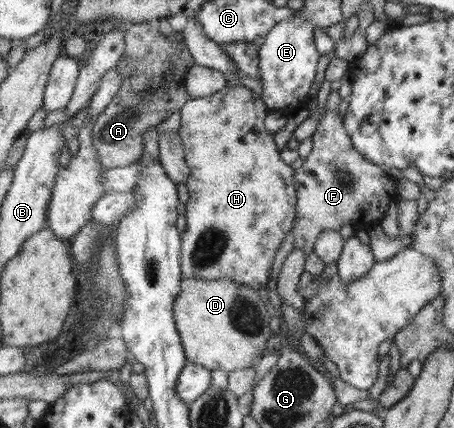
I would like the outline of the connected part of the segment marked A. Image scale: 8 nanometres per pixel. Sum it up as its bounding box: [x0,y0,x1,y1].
[91,22,195,169]

